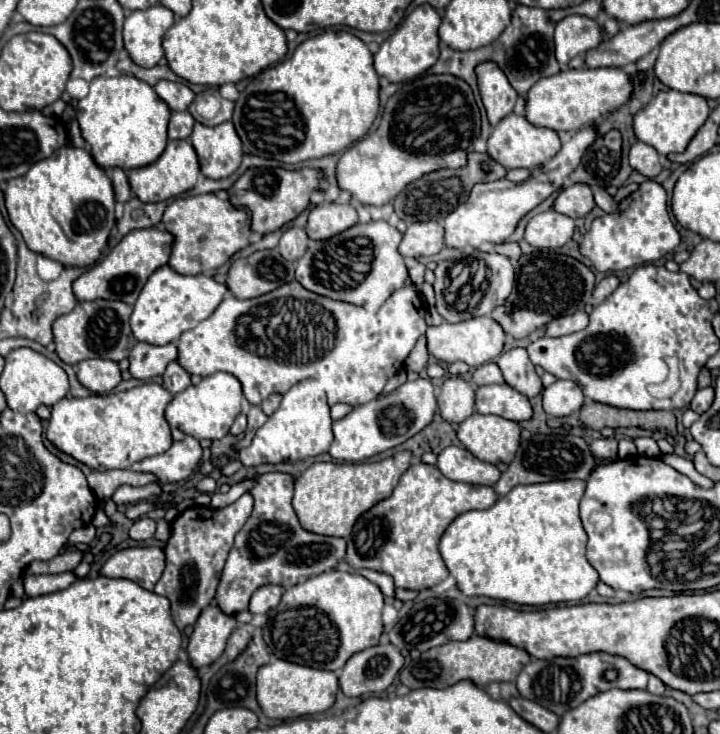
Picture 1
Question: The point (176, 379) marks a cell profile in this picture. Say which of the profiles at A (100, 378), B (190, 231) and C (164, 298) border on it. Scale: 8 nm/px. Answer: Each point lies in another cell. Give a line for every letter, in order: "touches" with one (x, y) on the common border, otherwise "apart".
A: apart
B: apart
C: apart

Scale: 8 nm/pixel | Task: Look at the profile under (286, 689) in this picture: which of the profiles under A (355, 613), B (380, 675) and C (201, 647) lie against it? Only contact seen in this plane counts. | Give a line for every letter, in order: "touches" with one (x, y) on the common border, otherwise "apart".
A: touches (306, 665)
B: touches (338, 680)
C: apart

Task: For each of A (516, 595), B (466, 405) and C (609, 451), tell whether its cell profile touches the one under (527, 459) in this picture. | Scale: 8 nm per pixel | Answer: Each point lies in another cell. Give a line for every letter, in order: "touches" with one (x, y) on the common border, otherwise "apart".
A: touches (540, 483)
B: apart
C: touches (593, 454)

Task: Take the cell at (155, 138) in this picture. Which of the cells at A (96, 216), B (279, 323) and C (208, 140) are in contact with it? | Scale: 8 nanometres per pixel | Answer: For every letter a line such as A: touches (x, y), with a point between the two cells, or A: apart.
A: touches (95, 161)
B: apart
C: apart

